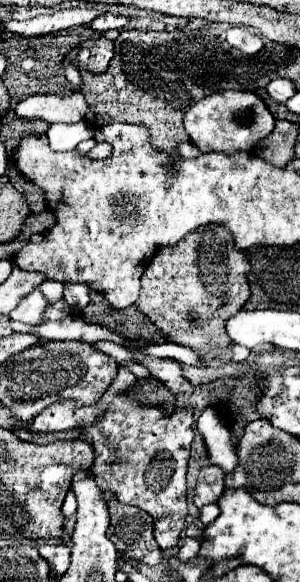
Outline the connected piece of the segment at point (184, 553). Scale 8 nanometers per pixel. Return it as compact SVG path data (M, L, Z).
M185 538L185 542L179 548L179 558L189 560L191 556L197 556L199 552L199 540L197 538Z

